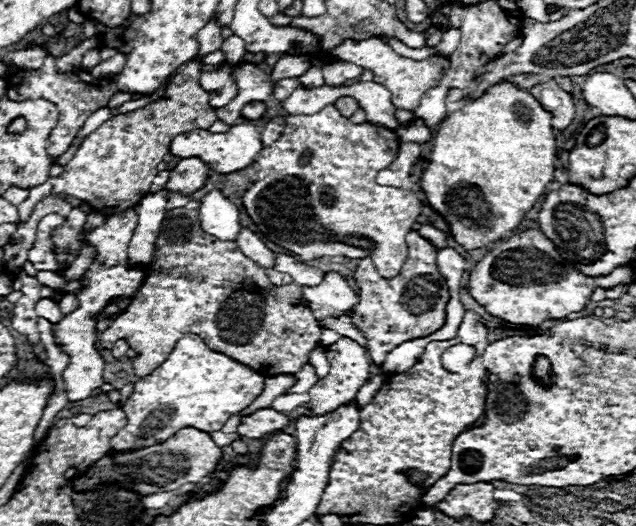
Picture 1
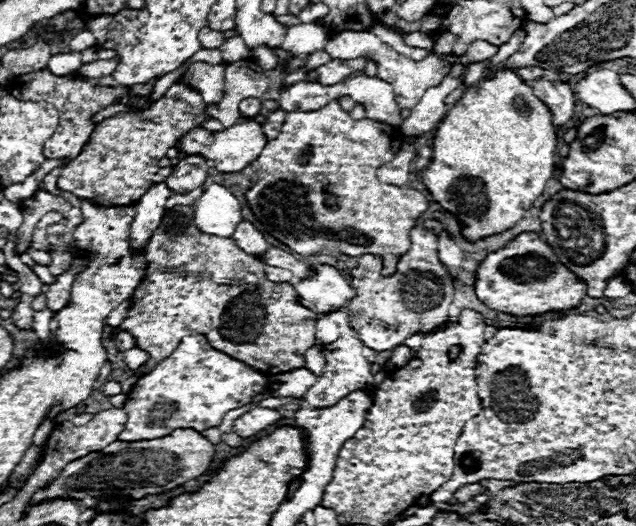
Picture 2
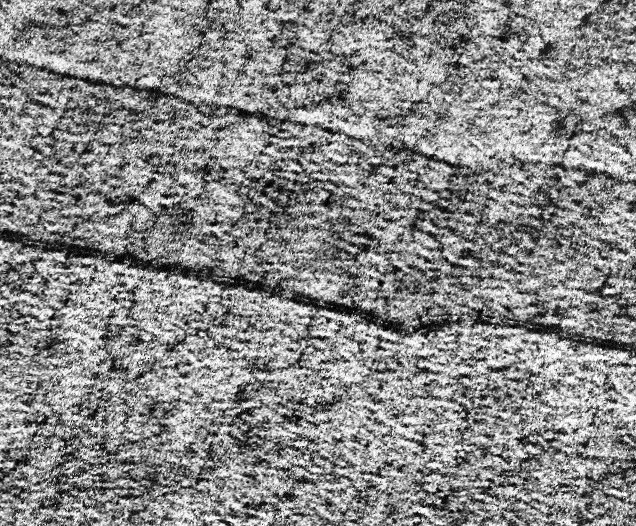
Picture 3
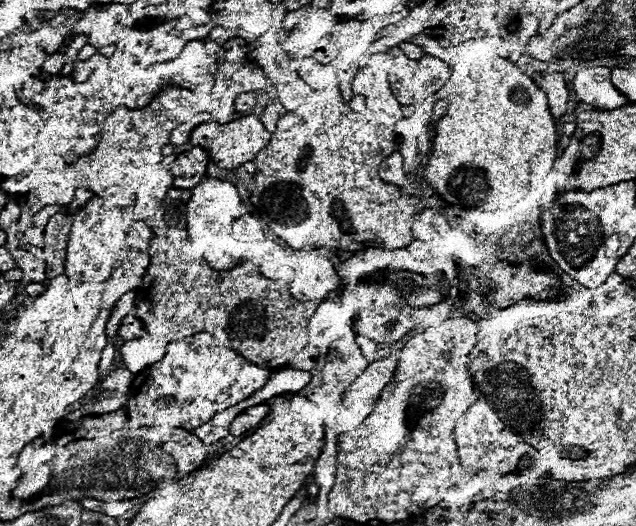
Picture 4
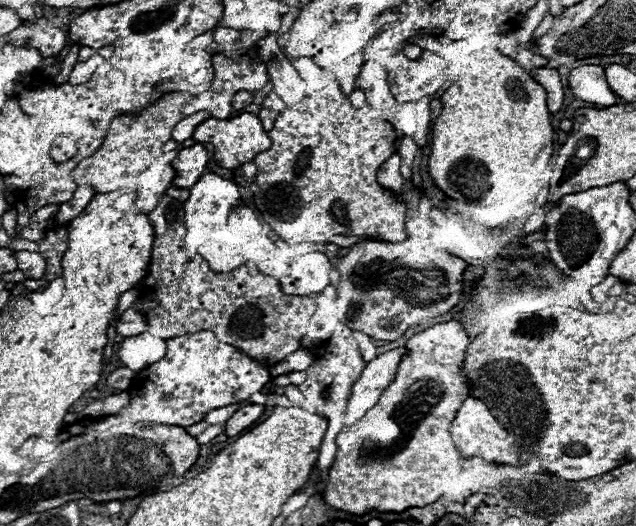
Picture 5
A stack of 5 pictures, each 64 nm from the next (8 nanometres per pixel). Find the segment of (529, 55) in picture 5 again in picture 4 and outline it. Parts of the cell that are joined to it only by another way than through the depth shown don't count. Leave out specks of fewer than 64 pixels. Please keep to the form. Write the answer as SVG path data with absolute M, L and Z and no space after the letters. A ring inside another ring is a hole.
M522 54L522 56L516 60L516 64L518 64L518 68L520 68L524 74L528 74L528 76L532 76L532 72L536 72L536 70L546 70L548 68L548 64L544 64L542 60L534 60L534 58L526 56L526 54Z

